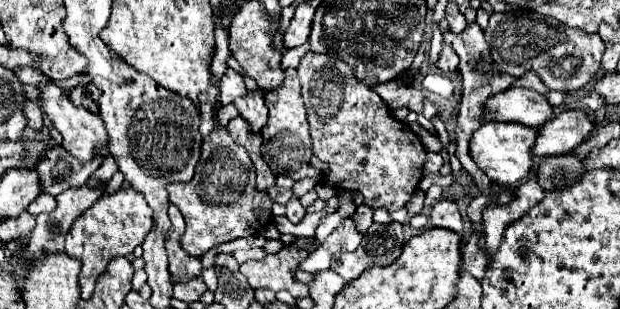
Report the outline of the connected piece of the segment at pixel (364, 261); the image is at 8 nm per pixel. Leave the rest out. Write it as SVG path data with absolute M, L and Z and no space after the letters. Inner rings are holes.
M393 221L389 225L373 223L365 233L361 245L353 253L339 253L339 263L333 261L333 271L345 281L357 279L367 267L391 265L403 249L403 225Z

